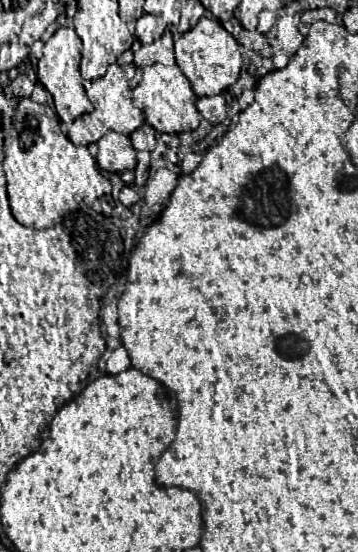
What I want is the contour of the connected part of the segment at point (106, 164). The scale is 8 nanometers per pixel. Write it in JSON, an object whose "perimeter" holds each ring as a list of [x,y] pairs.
{"perimeter":[[[109,132],[97,142],[97,146],[99,146],[97,154],[99,168],[115,174],[135,168],[137,160],[135,160],[135,150],[129,144],[129,138]]]}

